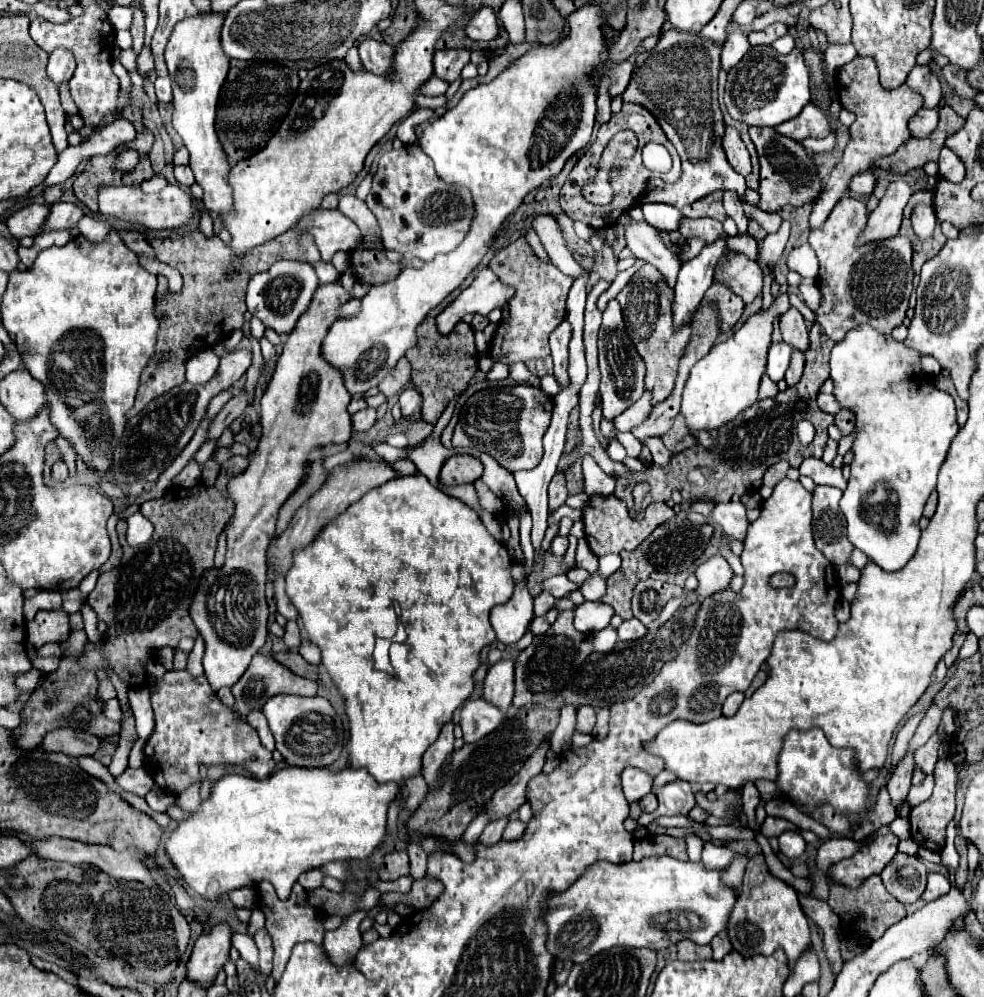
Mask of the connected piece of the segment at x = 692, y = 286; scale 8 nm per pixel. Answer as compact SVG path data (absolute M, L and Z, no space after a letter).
M718 237L716 241L706 243L694 259L682 263L678 283L674 287L676 297L674 297L674 307L672 307L676 327L690 323L690 315L698 309L700 299L710 287L714 279L716 263L724 255L724 251L726 251L726 237Z

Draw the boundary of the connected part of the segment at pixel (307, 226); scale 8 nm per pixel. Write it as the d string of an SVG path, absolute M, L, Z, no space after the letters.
M314 209L306 213L292 231L312 235L322 253L322 261L330 261L336 251L352 251L362 241L360 229L338 209Z

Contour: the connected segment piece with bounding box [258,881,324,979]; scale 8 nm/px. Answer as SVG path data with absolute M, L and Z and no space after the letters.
M262 881L258 887L258 903L266 915L266 929L274 941L274 971L272 971L274 979L278 979L280 973L284 971L290 959L290 951L298 941L314 941L322 945L322 937L324 937L322 919L314 907L304 905L304 899L306 899L306 891L300 883L294 883L294 889L286 901L278 899L278 895L274 893L274 887L268 881Z

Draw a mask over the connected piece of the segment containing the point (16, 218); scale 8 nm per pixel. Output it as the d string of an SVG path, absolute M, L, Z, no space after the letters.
M32 203L32 205L26 205L24 209L16 211L14 215L10 215L8 221L6 221L6 225L8 225L10 233L16 239L26 237L26 235L36 237L38 231L40 231L40 227L42 227L42 223L44 223L44 219L46 219L46 215L48 215L48 211L50 209L46 205Z

